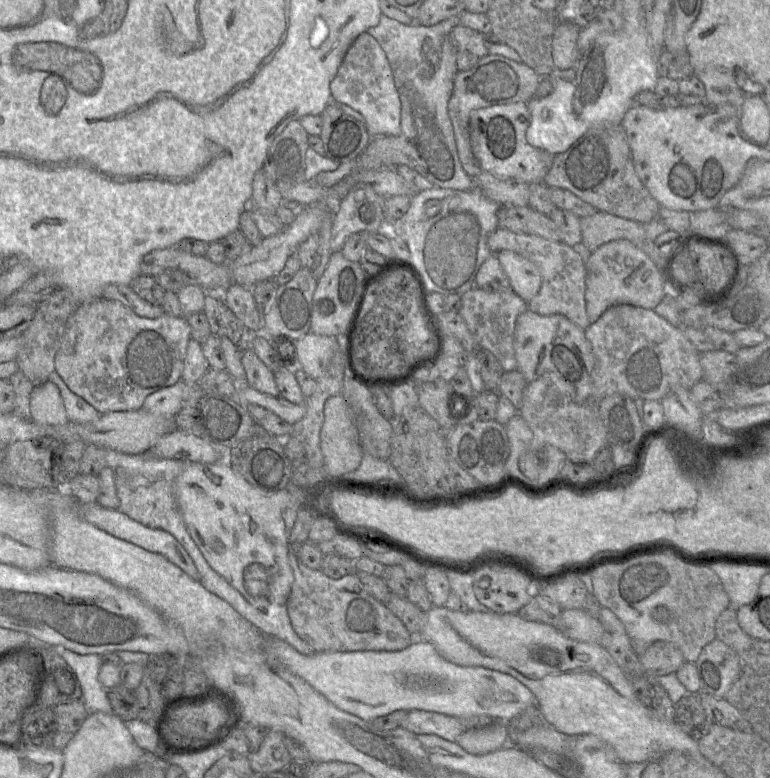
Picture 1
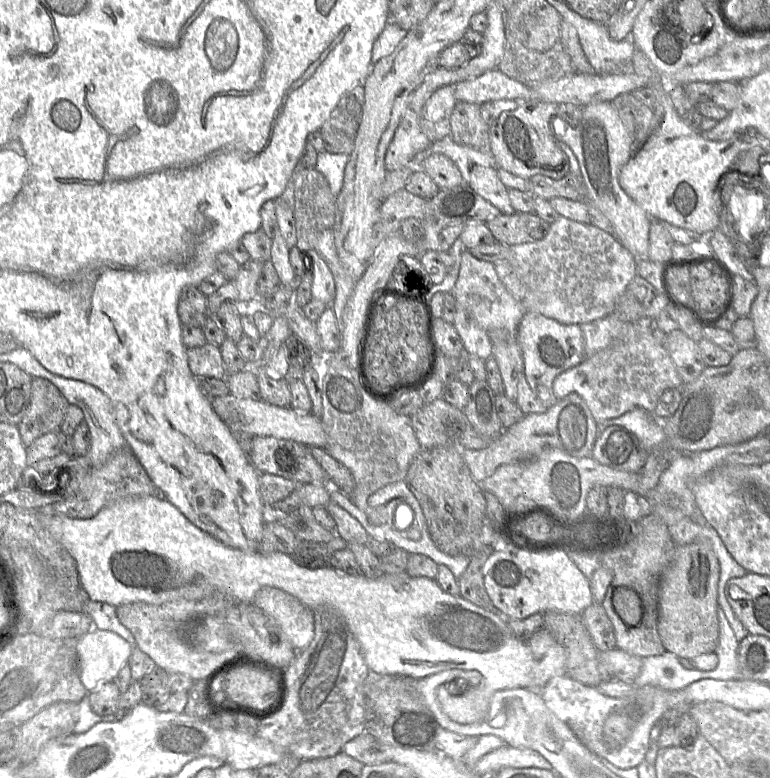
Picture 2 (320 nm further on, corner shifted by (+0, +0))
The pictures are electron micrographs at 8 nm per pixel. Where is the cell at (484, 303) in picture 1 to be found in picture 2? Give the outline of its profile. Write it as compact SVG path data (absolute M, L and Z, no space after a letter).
M464 250L457 281L453 289L457 309L464 309L484 329L493 343L507 343L517 340L517 329L526 312L522 301L513 298L498 278L494 264L480 260L469 250Z

